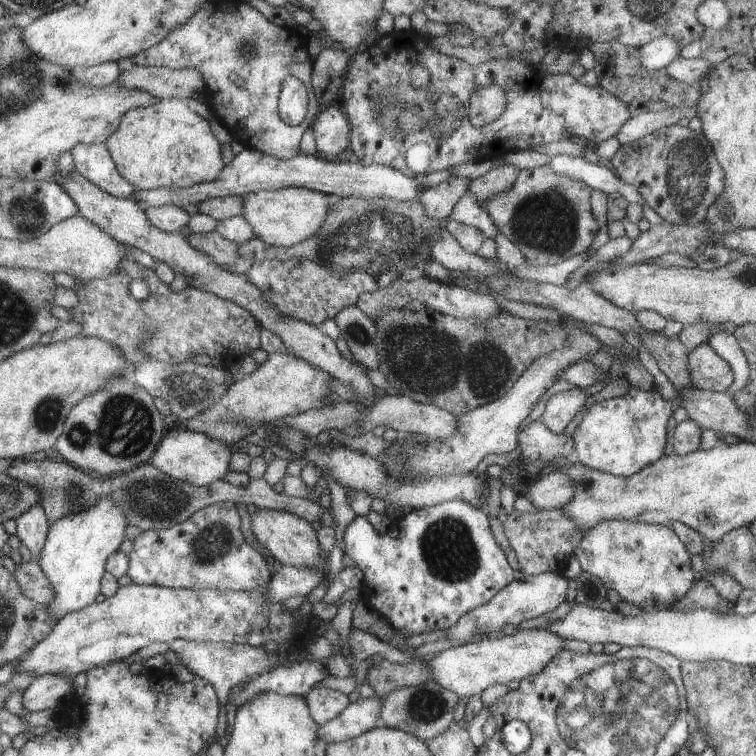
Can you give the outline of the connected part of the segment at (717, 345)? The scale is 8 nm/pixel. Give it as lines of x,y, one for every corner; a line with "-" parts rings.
717,328
707,340
708,346
718,355
718,358
725,360
733,368
733,384
731,390
726,390
728,394
734,395
747,386
749,380
749,368
739,349
733,334
727,334
723,328

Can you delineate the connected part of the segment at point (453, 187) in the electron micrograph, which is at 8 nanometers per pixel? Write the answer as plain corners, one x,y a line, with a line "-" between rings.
450,176
447,180
440,180
437,186
431,186
419,193
418,199
422,203
427,218
443,222
450,216
453,204
467,193
469,180

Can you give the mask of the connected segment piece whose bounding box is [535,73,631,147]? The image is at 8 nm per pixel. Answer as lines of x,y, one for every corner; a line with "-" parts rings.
568,73
547,75
539,78
539,81
540,84
535,92
538,94
541,106
565,120
566,135
584,138
590,142
590,146
595,147
607,138
615,136
617,130
631,118
627,104
600,86
583,86

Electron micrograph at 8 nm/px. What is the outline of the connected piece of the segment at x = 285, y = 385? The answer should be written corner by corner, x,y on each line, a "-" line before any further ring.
276,351
269,354
267,360
257,366
249,376
228,386
219,400
215,400
209,408
186,420
186,428
231,447
267,422
323,407
323,398
330,394
327,388
329,377
317,367
310,366
293,355

